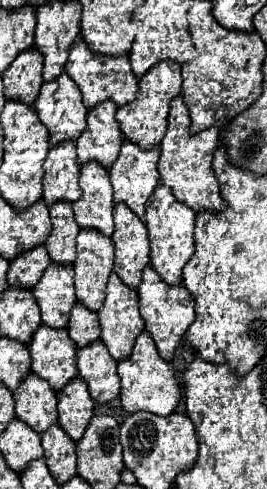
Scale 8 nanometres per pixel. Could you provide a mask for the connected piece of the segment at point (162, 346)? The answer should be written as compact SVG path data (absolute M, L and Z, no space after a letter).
M152 266L144 268L144 276L142 276L142 284L138 290L138 298L140 298L140 316L146 322L146 330L150 332L152 340L156 342L156 348L160 352L160 356L170 362L174 358L174 350L180 342L180 338L184 336L184 332L188 330L188 326L194 322L196 314L194 314L194 302L192 296L188 296L184 286L166 286L158 272Z

